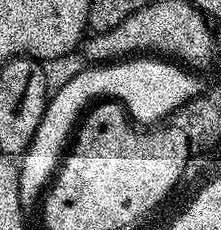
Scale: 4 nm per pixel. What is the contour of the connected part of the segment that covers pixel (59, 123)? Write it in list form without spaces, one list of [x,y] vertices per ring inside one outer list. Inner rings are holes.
[[[128,58],[123,62],[88,67],[92,68],[84,68],[81,72],[74,73],[57,92],[55,89],[49,95],[42,122],[38,122],[38,130],[30,146],[19,157],[18,194],[20,204],[25,210],[32,210],[35,204],[37,207],[41,203],[50,181],[55,177],[66,155],[78,121],[93,102],[101,98],[111,98],[113,101],[122,102],[129,117],[137,123],[154,124],[161,121],[158,119],[179,111],[180,107],[204,90],[204,84],[194,75],[184,72],[186,70],[177,63],[162,58]]]

